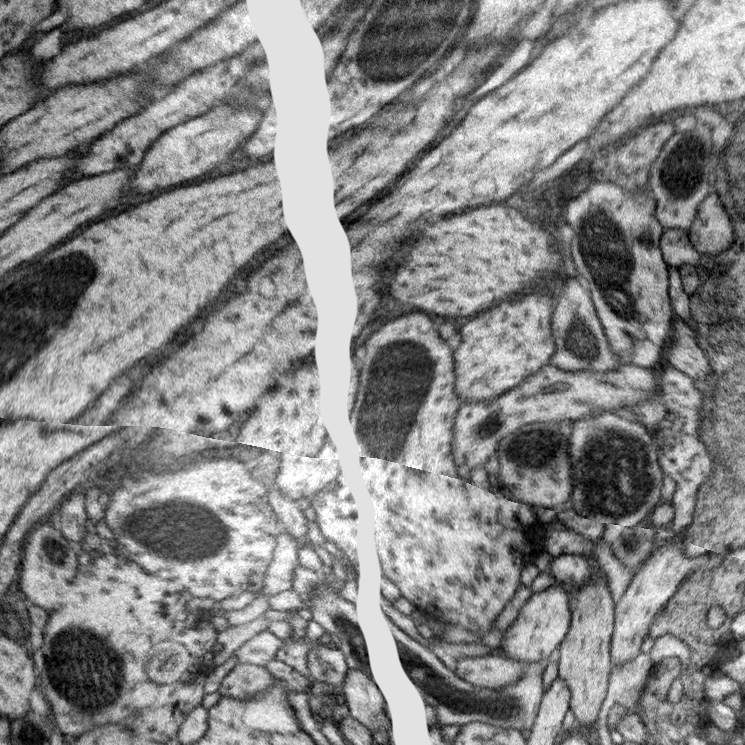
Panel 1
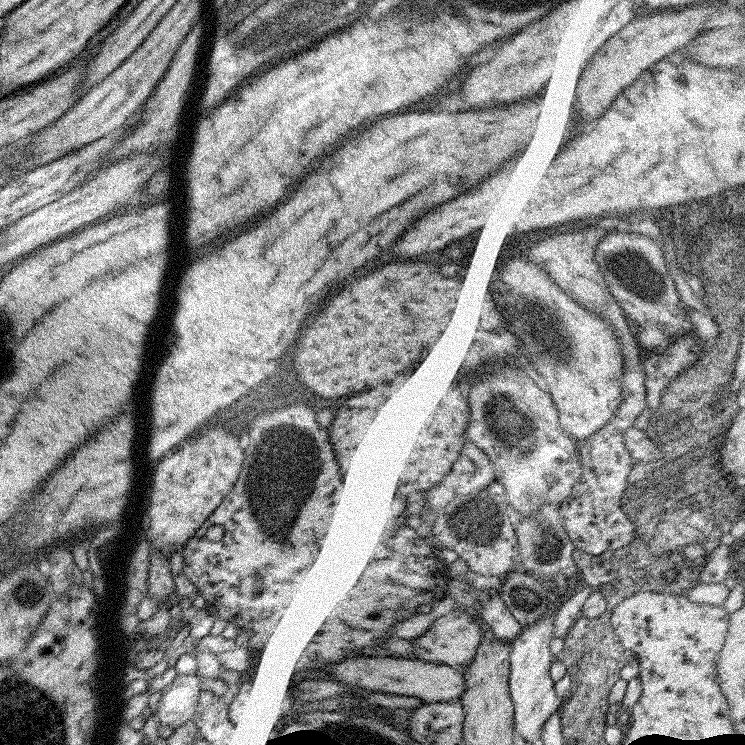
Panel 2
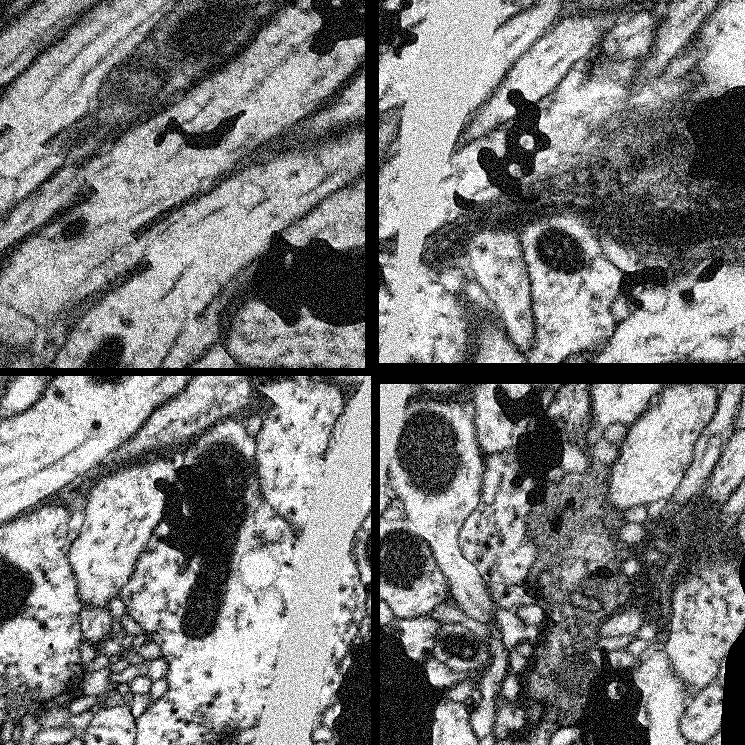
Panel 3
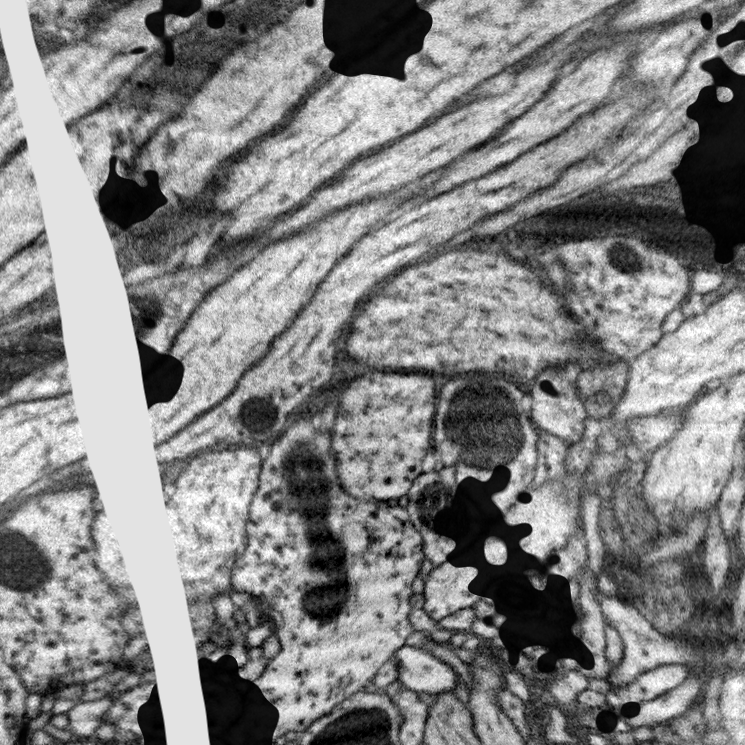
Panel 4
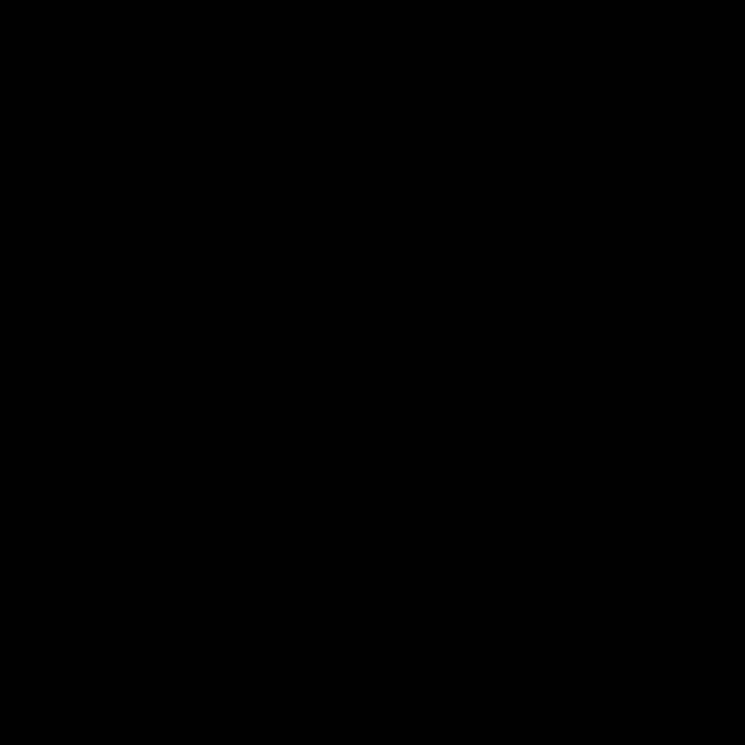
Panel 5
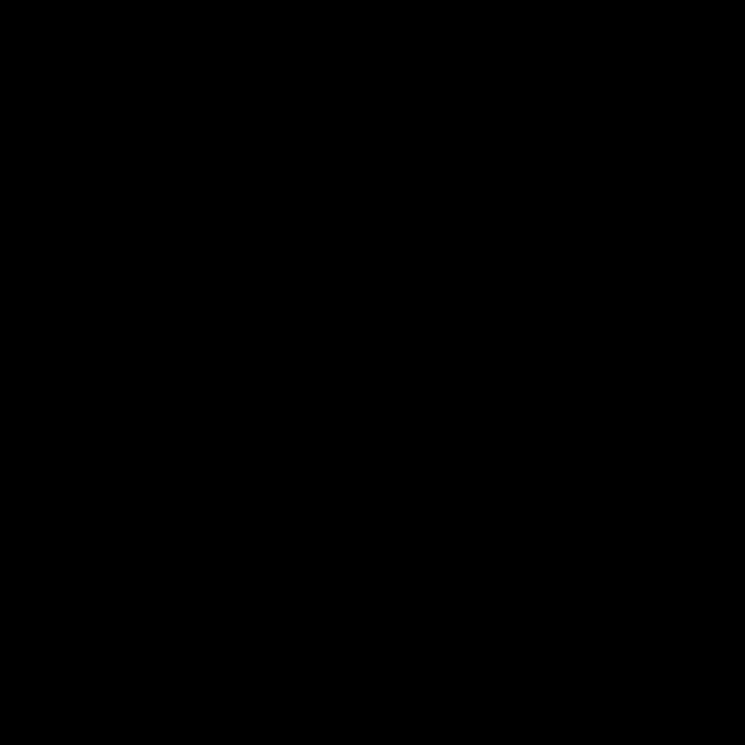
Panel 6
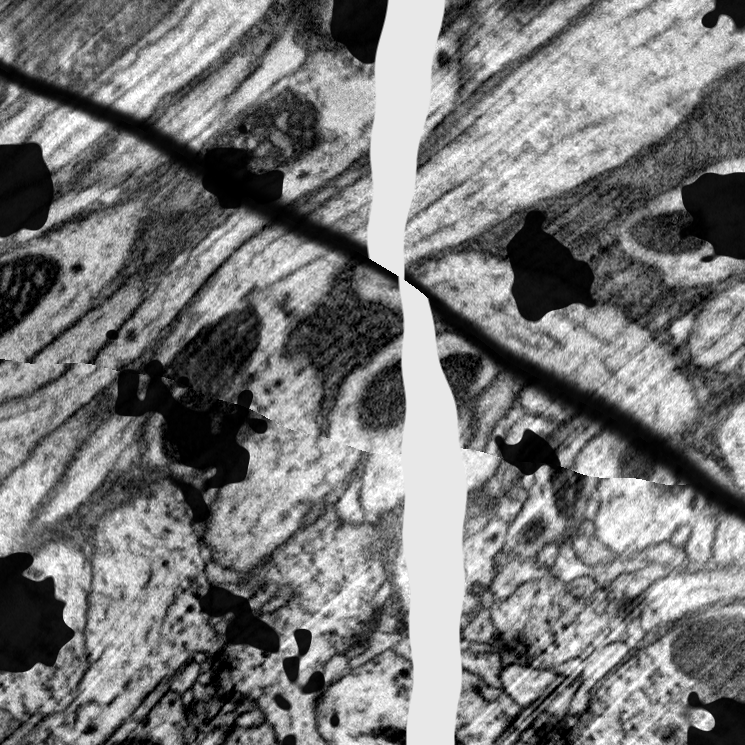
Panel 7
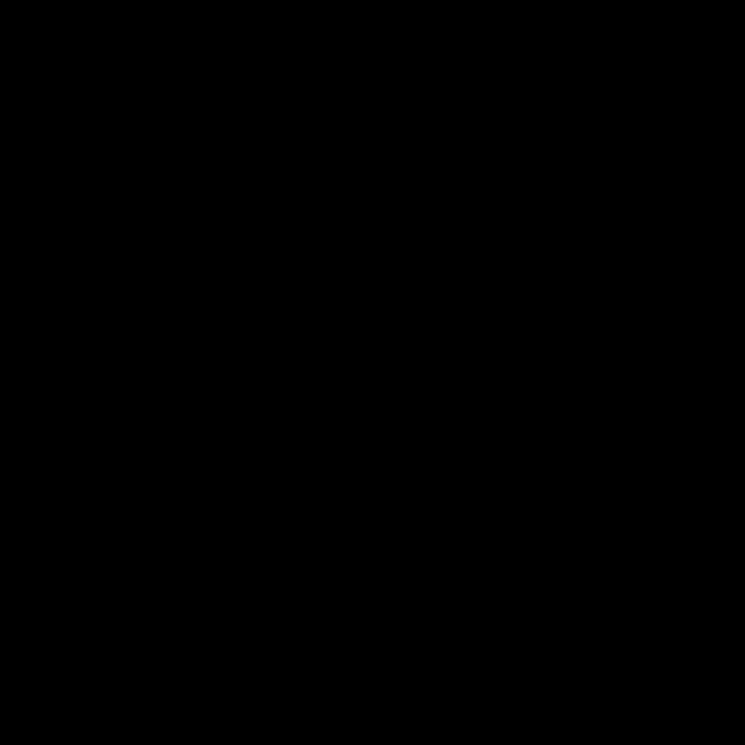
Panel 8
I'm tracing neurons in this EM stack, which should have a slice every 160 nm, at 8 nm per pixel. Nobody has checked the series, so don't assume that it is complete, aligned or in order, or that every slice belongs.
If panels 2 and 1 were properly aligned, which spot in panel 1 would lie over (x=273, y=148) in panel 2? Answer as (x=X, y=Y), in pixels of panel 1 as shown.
(x=400, y=144)

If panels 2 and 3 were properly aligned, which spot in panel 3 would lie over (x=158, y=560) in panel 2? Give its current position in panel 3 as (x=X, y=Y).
(x=93, y=574)

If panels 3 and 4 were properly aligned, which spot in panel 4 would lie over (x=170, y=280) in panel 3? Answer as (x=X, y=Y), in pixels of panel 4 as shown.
(x=280, y=293)

